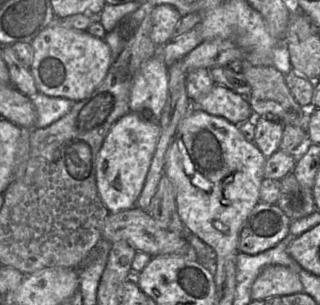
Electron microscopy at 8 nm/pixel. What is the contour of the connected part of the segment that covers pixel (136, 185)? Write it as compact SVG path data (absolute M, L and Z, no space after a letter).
M128 112L110 129L96 158L96 184L100 198L110 213L136 206L161 135L158 122Z

